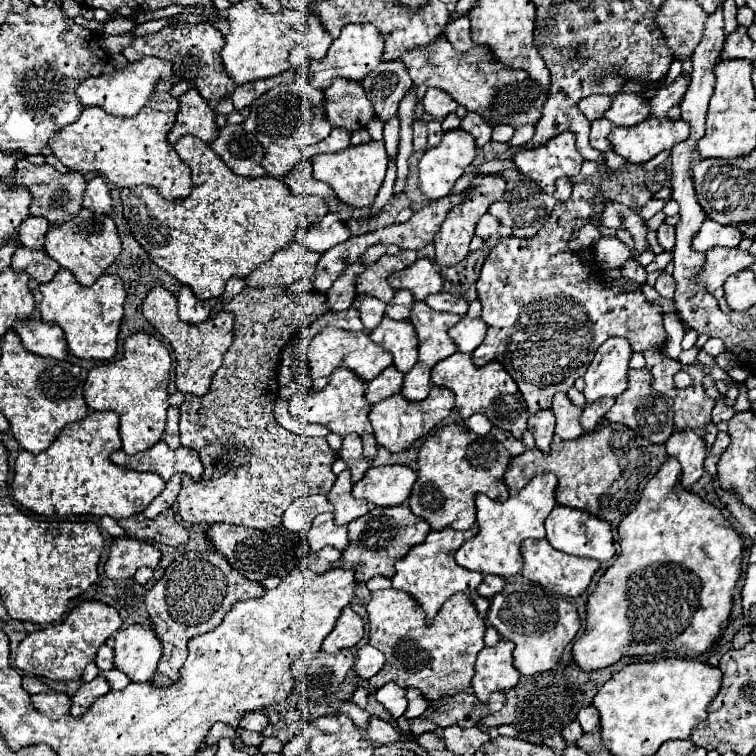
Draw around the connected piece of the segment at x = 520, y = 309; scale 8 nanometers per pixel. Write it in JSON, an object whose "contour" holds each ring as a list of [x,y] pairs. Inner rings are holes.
{"contour":[[[587,181],[575,183],[571,197],[555,205],[549,221],[533,237],[505,237],[489,251],[477,281],[487,335],[473,351],[471,359],[477,367],[493,359],[499,361],[517,383],[533,415],[541,409],[549,409],[555,393],[567,393],[575,379],[585,375],[589,361],[593,361],[603,341],[611,335],[625,337],[633,351],[645,355],[645,367],[652,375],[653,389],[673,399],[675,427],[689,427],[703,437],[715,401],[705,393],[702,369],[665,357],[663,347],[667,333],[663,329],[663,309],[649,303],[639,289],[625,291],[605,285],[601,281],[601,270],[593,263],[587,264],[567,245],[575,227],[581,229],[591,223],[599,229],[603,225],[603,209],[597,211],[593,207],[593,199],[599,195],[599,185]],[[681,368],[695,381],[687,389],[677,389],[673,383],[673,375]]]}

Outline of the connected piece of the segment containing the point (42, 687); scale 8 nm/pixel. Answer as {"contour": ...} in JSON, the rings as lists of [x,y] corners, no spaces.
{"contour":[[[29,675],[23,677],[23,687],[25,687],[25,691],[31,693],[31,695],[35,695],[35,693],[45,693],[45,691],[49,689],[41,679],[37,679],[37,677],[29,677]]]}

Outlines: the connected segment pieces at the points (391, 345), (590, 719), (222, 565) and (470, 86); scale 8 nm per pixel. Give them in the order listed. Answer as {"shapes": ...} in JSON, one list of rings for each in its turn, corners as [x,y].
{"shapes":[[[[383,317],[377,329],[371,331],[371,339],[393,355],[397,369],[407,373],[417,363],[417,331],[411,321],[393,321]]],[[[593,705],[591,707],[585,707],[585,709],[579,711],[577,721],[581,723],[581,727],[583,727],[585,733],[587,731],[593,731],[597,727],[597,723],[599,723],[599,713],[597,713],[597,709]]],[[[187,551],[179,559],[175,559],[145,597],[153,631],[157,633],[157,639],[163,647],[153,685],[167,687],[175,683],[179,679],[179,669],[187,657],[187,643],[193,637],[209,633],[217,625],[221,625],[225,613],[233,603],[243,599],[257,599],[263,593],[265,589],[261,583],[245,579],[217,551]]],[[[437,37],[425,49],[413,49],[413,51],[405,53],[401,57],[401,61],[407,65],[409,75],[413,79],[413,85],[415,85],[415,91],[417,91],[417,97],[419,97],[417,119],[423,117],[421,99],[423,99],[423,95],[429,87],[437,87],[437,89],[449,93],[467,111],[489,113],[499,89],[503,89],[505,85],[509,85],[513,81],[523,81],[523,79],[529,77],[529,73],[523,71],[523,69],[509,69],[509,67],[501,65],[493,57],[493,53],[487,45],[477,45],[477,47],[473,47],[473,51],[457,53],[445,37]]]]}

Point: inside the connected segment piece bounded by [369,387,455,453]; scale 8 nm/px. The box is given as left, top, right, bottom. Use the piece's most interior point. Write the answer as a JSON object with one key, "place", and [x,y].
{"place":[397,423]}

